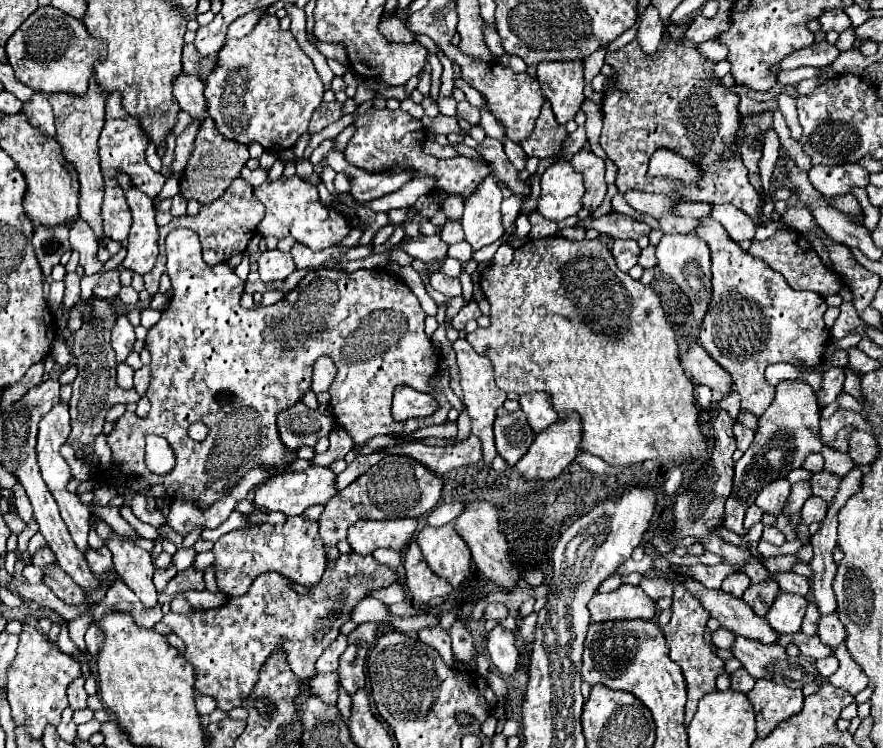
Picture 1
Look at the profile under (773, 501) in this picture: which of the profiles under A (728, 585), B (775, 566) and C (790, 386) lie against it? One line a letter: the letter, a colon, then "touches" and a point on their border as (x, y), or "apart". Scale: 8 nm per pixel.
A: apart
B: apart
C: touches (766, 486)

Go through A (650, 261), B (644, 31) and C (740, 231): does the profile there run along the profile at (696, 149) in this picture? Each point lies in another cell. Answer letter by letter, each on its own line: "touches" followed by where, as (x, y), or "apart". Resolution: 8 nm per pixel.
A: apart
B: touches (642, 50)
C: touches (734, 206)

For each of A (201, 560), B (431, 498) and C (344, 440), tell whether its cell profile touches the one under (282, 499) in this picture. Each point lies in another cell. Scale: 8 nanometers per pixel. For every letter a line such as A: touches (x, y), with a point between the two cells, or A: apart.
A: apart
B: touches (332, 498)
C: touches (321, 465)

